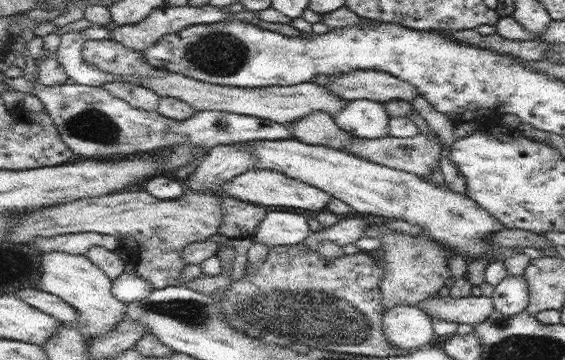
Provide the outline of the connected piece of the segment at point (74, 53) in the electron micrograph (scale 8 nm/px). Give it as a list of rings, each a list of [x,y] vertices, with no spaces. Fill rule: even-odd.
[[[69,31],[61,39],[61,47],[57,51],[57,61],[65,67],[69,79],[73,79],[79,85],[89,85],[89,87],[103,87],[107,83],[123,81],[115,75],[109,75],[105,71],[99,71],[91,67],[91,63],[85,61],[85,43],[89,39],[85,37],[83,31]]]

